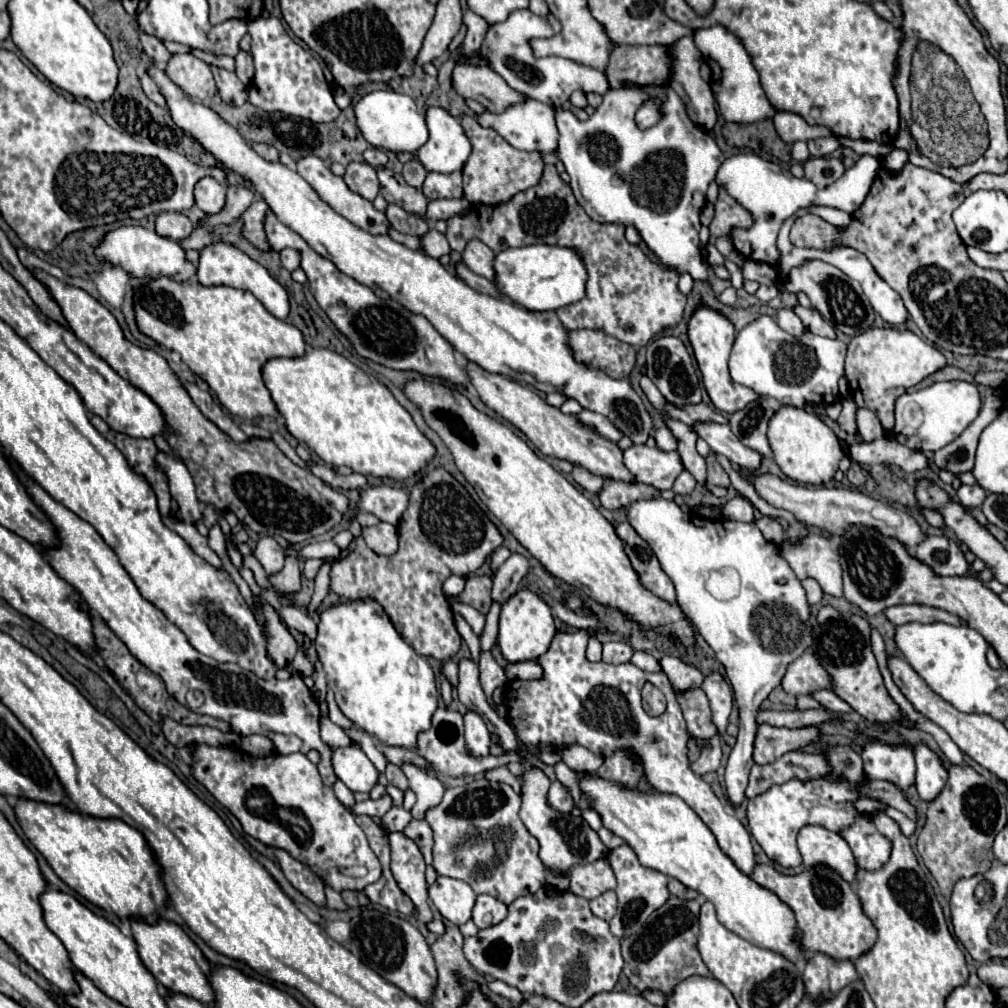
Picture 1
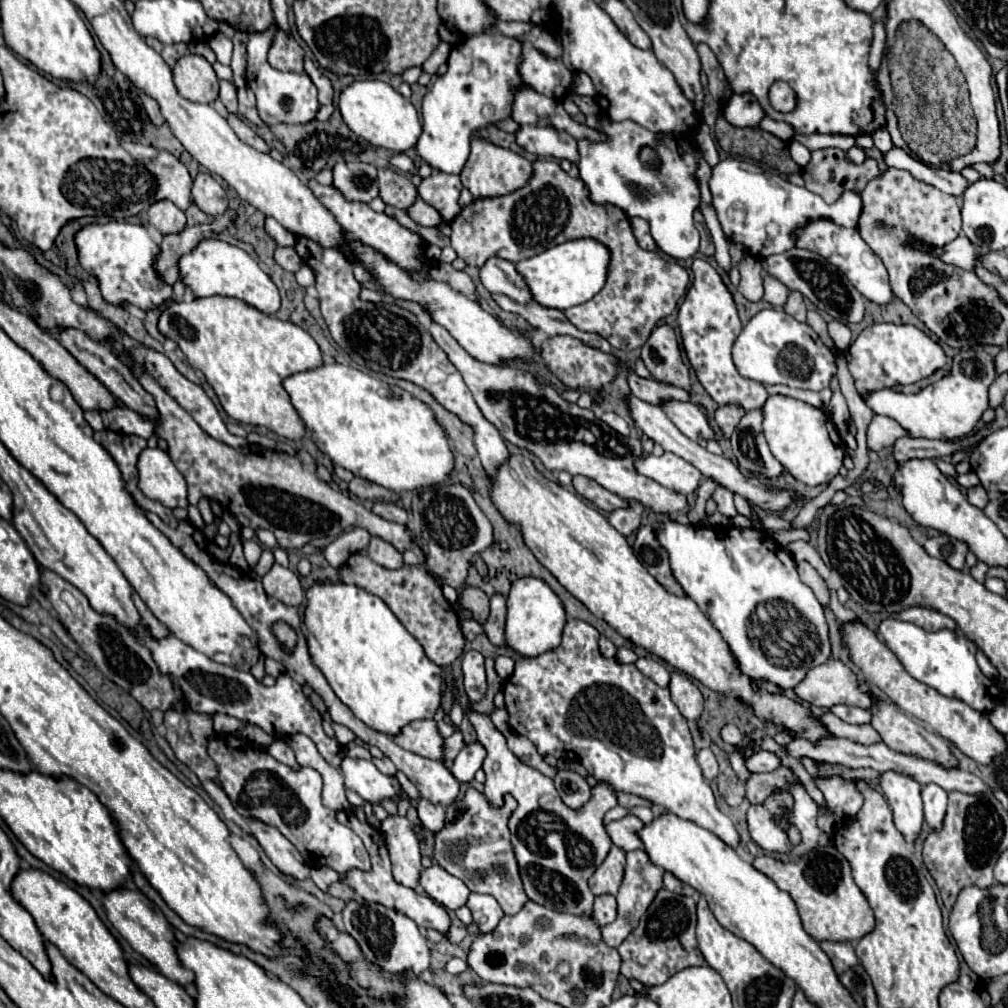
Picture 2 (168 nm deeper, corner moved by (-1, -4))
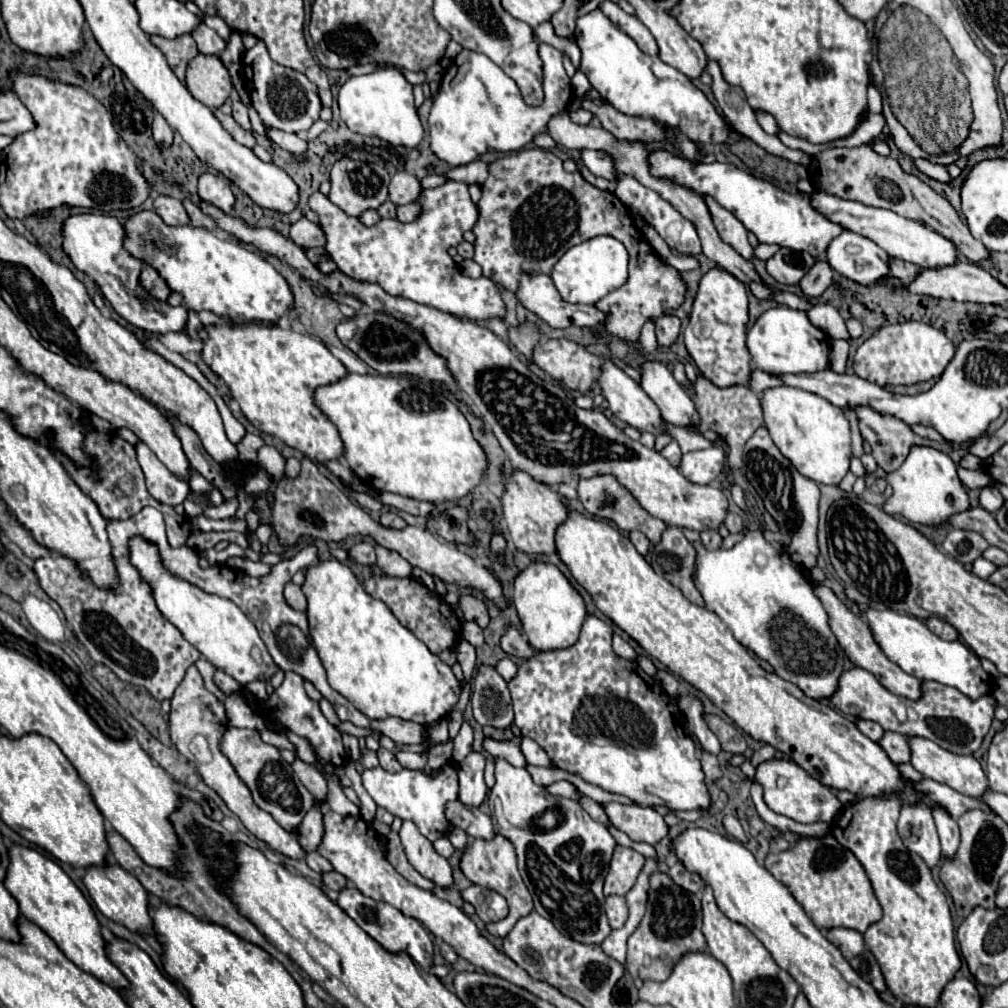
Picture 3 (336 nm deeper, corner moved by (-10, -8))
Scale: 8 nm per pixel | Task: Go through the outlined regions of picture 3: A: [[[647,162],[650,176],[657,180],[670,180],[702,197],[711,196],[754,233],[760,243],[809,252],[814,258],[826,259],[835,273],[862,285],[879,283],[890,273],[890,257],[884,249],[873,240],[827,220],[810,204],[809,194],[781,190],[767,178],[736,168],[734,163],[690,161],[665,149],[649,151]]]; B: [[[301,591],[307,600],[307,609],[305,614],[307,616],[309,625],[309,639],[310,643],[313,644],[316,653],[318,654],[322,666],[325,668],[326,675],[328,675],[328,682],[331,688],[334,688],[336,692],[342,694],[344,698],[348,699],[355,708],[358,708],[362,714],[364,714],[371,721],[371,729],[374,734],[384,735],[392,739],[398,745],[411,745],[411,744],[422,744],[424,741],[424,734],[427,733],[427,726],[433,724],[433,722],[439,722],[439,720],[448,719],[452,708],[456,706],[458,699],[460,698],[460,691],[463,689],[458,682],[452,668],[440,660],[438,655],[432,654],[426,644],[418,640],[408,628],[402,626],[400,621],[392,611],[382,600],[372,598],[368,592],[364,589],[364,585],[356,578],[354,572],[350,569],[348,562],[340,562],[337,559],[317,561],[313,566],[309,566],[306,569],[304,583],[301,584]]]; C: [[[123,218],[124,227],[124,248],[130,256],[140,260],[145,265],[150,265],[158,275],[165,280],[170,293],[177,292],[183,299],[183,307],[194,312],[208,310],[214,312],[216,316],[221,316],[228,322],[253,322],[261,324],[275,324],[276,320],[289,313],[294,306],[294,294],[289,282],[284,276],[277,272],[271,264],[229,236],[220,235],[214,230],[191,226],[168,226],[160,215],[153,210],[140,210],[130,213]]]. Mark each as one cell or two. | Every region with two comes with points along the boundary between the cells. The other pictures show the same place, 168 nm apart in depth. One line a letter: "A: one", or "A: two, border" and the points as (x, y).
A: two, border (844, 230), (827, 245), (825, 258)
B: two, border (370, 720), (394, 715), (415, 721), (426, 727)
C: one

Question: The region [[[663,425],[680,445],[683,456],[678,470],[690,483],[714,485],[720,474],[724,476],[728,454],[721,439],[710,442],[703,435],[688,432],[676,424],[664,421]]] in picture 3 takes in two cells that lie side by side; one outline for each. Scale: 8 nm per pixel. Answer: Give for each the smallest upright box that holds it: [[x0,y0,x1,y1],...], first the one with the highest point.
[[663,421,711,453],[678,439,727,485]]

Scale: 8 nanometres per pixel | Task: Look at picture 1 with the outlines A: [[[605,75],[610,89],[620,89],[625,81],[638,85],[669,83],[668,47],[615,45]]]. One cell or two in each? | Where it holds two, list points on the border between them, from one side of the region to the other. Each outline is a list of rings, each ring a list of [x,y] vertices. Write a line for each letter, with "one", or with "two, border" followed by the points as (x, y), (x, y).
A: one

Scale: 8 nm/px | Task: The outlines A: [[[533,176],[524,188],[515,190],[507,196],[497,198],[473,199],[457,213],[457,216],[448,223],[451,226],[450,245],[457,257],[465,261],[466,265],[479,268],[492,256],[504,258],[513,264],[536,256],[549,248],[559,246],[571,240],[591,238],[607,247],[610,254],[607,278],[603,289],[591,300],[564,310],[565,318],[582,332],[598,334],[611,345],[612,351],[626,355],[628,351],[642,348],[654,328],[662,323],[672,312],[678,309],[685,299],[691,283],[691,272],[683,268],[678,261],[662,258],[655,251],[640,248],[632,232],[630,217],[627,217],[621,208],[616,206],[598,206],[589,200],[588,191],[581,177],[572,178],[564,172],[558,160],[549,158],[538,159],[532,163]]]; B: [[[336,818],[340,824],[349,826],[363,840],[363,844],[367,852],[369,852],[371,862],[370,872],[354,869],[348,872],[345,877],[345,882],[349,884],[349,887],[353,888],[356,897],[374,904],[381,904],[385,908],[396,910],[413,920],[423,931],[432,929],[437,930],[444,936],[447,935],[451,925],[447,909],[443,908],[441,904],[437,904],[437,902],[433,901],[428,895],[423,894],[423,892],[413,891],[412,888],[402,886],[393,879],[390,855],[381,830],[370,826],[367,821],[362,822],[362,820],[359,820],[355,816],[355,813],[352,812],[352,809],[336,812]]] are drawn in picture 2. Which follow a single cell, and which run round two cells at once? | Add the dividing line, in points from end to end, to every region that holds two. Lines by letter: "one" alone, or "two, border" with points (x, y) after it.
A: one
B: one

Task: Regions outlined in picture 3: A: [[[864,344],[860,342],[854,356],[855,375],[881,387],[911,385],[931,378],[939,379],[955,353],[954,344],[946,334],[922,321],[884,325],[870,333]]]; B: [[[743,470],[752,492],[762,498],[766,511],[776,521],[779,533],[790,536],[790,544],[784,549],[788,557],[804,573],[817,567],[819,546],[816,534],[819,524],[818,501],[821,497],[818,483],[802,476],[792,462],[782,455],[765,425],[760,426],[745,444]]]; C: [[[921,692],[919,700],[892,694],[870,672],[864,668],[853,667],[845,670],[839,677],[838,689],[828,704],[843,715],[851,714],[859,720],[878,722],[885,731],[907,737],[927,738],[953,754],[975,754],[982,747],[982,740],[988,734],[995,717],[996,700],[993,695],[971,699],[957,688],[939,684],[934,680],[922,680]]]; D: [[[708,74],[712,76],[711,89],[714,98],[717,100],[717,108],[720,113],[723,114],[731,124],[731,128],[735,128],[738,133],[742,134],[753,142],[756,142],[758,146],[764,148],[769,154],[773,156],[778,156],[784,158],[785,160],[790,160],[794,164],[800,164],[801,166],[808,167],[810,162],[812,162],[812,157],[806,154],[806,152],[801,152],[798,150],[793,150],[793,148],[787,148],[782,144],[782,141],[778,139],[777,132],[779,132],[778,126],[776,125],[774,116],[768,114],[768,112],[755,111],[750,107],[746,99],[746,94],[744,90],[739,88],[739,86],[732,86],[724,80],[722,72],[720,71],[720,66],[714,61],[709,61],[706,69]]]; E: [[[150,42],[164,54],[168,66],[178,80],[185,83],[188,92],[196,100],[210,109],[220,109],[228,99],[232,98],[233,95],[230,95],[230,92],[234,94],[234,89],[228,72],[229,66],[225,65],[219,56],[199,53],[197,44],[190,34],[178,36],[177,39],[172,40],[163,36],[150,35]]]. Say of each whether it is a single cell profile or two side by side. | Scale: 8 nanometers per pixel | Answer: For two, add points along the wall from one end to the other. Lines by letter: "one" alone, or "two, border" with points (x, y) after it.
A: one
B: one
C: one
D: two, border (755, 111), (757, 123), (768, 133), (776, 135)
E: two, border (198, 52), (187, 64), (184, 72), (185, 82)

